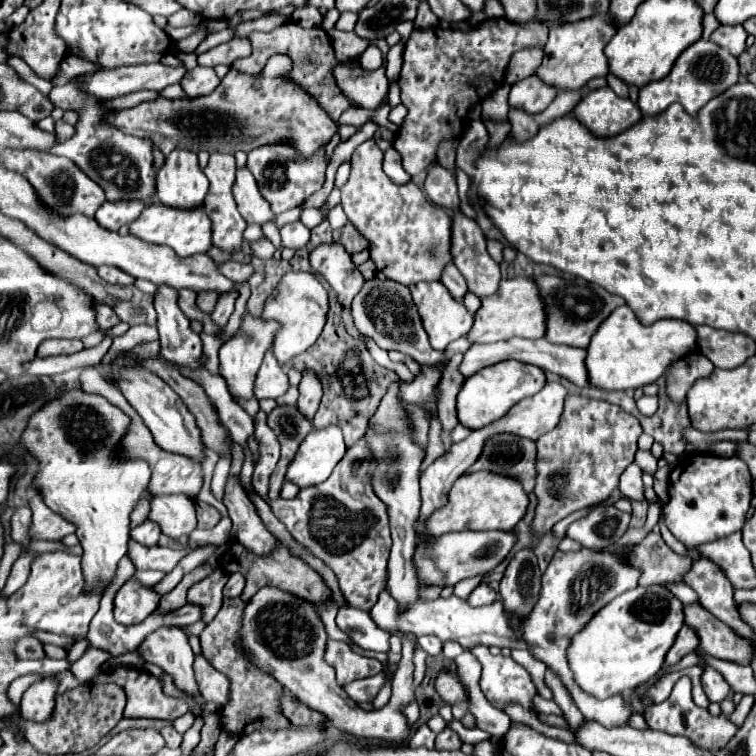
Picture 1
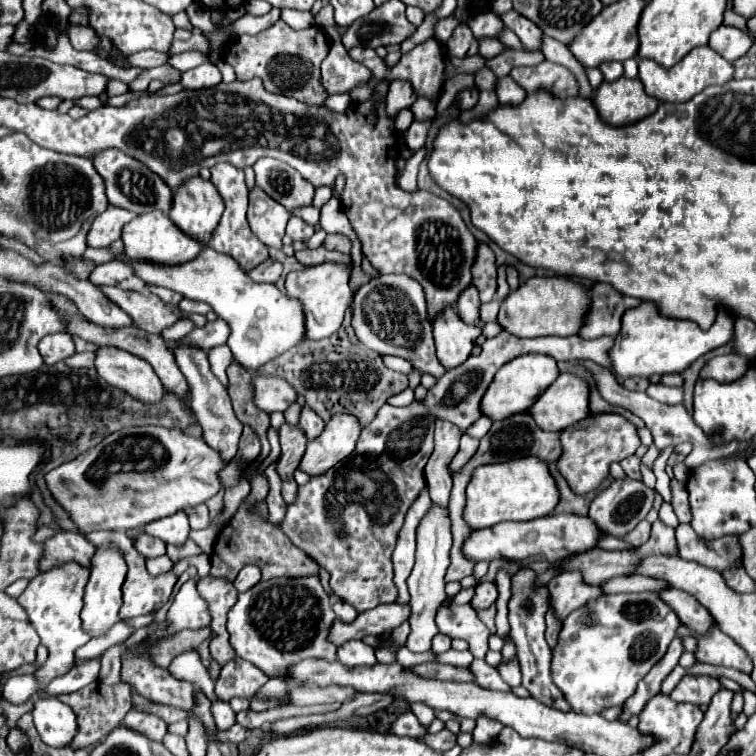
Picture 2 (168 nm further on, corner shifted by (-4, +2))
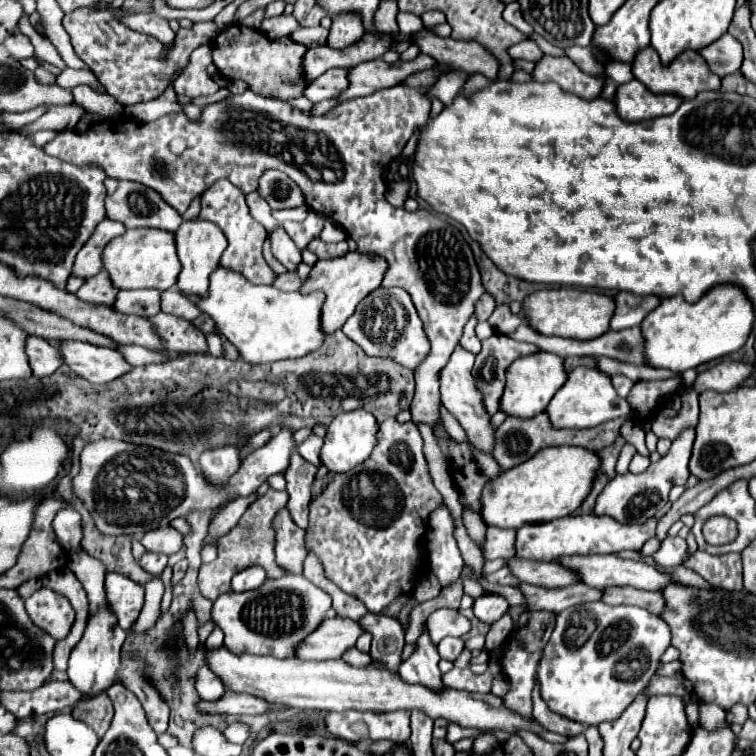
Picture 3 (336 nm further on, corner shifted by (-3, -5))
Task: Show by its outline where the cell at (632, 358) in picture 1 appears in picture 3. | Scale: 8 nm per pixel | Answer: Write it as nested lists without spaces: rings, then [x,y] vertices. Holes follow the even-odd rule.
[[[722,284],[720,288],[712,288],[706,296],[702,296],[702,300],[694,304],[686,304],[682,296],[664,298],[662,304],[654,312],[650,312],[642,322],[642,334],[646,340],[646,360],[654,368],[684,372],[688,368],[696,368],[698,364],[740,350],[746,338],[750,336],[752,326],[754,326],[754,306],[746,300],[746,292],[742,292],[742,288],[734,288],[734,284]]]

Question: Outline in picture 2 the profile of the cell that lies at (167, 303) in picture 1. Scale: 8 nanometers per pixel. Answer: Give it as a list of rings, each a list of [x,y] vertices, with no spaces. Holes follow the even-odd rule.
[[[173,343],[171,351],[175,355],[175,361],[181,369],[181,373],[185,375],[187,383],[189,383],[189,393],[191,393],[191,409],[195,411],[195,419],[199,421],[199,425],[203,427],[203,441],[215,449],[223,461],[231,461],[237,455],[237,443],[243,431],[243,425],[237,421],[233,407],[231,407],[231,399],[227,389],[219,383],[219,379],[211,373],[209,367],[209,359],[207,353],[203,349],[197,349],[193,345],[187,343]]]

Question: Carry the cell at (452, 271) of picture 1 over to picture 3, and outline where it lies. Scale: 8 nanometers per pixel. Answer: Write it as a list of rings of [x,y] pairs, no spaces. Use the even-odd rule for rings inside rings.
[[[472,316],[470,322],[468,322],[466,328],[464,328],[464,334],[462,334],[462,338],[460,338],[460,346],[462,346],[464,350],[472,352],[472,354],[478,354],[478,352],[480,352],[480,340],[476,338],[474,328],[476,328],[476,318]]]

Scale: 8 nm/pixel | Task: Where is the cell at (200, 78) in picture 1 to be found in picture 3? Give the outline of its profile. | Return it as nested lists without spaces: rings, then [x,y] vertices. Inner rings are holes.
[[[205,44],[196,48],[190,56],[190,64],[184,72],[174,80],[176,94],[184,94],[188,98],[214,94],[220,86],[208,76],[207,65],[211,62],[212,47]]]

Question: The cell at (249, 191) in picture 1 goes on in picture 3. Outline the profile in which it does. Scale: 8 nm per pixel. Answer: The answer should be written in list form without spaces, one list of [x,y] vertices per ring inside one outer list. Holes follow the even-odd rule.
[[[278,228],[278,230],[270,232],[268,238],[272,240],[272,254],[274,254],[274,258],[280,264],[284,264],[286,270],[294,272],[298,268],[298,264],[302,262],[302,258],[300,258],[300,250],[290,240],[290,236],[284,232],[284,228]]]

